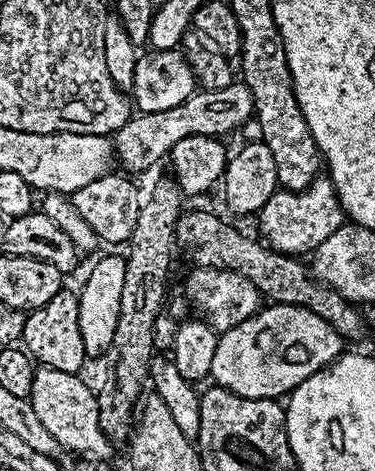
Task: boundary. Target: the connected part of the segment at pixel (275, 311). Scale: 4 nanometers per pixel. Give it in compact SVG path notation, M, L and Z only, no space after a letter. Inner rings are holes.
M269 303L261 307L255 316L251 316L246 322L234 326L219 337L214 350L211 373L213 378L216 378L215 383L219 387L228 388L240 396L255 400L280 398L280 395L283 397L302 382L306 382L306 378L327 368L345 351L343 342L345 343L341 333L337 332L331 324L326 323L318 314L305 308L292 308L289 304Z

